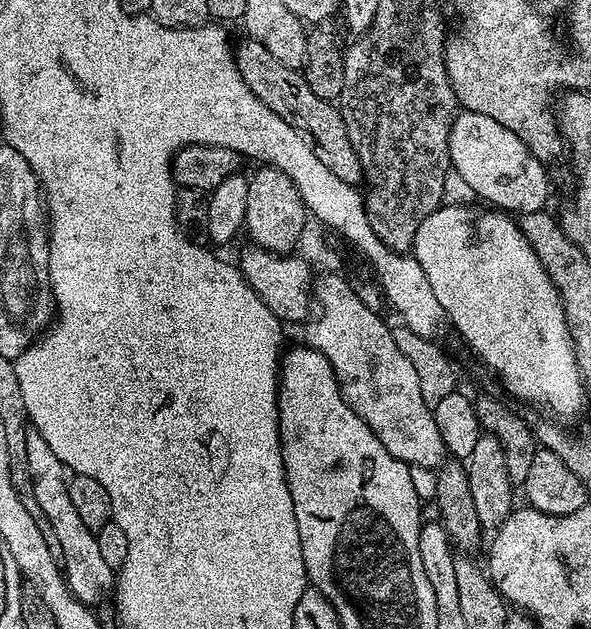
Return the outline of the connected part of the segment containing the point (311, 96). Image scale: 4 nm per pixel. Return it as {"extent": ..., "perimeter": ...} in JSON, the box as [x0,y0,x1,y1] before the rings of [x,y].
{"extent":[235,36,363,186],"perimeter":[[[245,36],[242,39],[241,43],[239,41],[236,43],[235,57],[239,72],[247,86],[251,88],[251,92],[255,92],[255,96],[259,96],[259,100],[263,100],[263,104],[267,104],[267,108],[271,108],[271,112],[275,112],[287,124],[298,126],[304,131],[309,141],[313,143],[315,156],[323,160],[323,165],[334,176],[339,176],[339,180],[343,180],[349,186],[357,186],[360,178],[363,178],[363,167],[357,159],[355,148],[351,148],[351,140],[347,136],[347,128],[343,124],[340,109],[332,101],[321,99],[319,95],[316,95],[307,84],[305,75],[300,69],[279,64],[279,60],[275,60],[275,56],[271,56],[271,52],[267,52],[267,48],[263,48],[263,44],[259,44],[254,38]]]}

